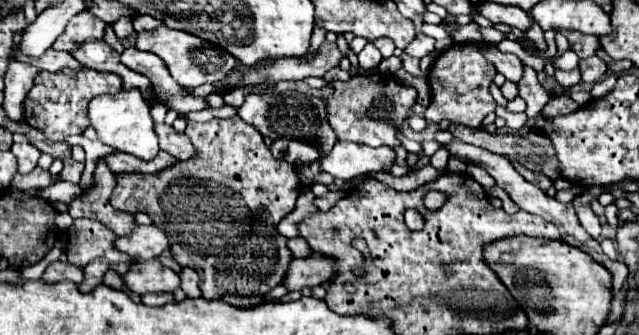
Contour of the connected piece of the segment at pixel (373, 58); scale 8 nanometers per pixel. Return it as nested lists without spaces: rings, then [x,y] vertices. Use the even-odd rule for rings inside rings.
[[[367,44],[357,56],[359,56],[359,64],[361,64],[363,70],[371,70],[371,68],[375,68],[383,60],[379,50],[373,44]]]

